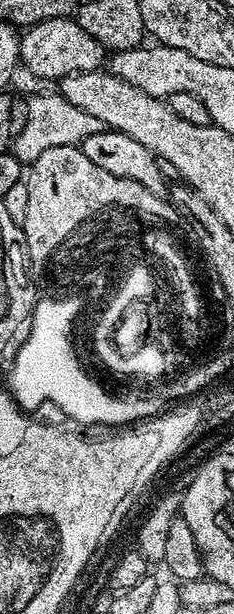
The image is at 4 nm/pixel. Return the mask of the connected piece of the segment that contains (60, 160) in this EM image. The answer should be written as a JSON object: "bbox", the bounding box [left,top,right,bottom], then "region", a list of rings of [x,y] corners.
{"bbox":[21,144,170,266],"region":[[[68,144],[43,150],[39,158],[28,165],[23,180],[27,186],[27,218],[21,227],[25,234],[25,255],[32,266],[40,266],[41,260],[49,256],[49,248],[81,220],[93,207],[100,204],[123,203],[140,208],[156,216],[170,216],[169,201],[165,196],[156,196],[147,186],[132,181],[131,178],[115,178],[107,170],[94,164],[81,152],[80,147]]]}

